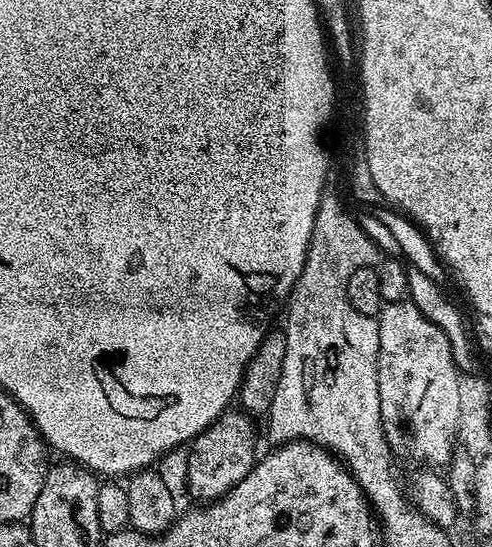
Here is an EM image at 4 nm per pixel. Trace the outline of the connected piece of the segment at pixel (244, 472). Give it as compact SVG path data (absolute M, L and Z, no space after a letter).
M227 409L223 411L222 416L218 418L217 421L203 429L200 434L192 440L188 447L188 485L186 486L186 490L189 498L194 498L194 501L213 501L219 499L221 495L227 495L233 487L240 485L240 481L244 481L244 477L248 477L248 473L254 468L256 459L256 454L254 455L254 423L255 420L247 415L245 411L241 409Z

